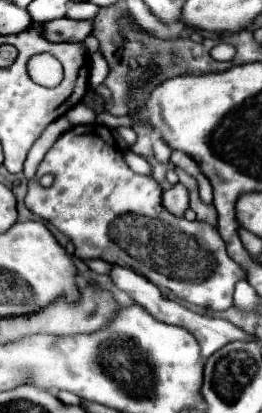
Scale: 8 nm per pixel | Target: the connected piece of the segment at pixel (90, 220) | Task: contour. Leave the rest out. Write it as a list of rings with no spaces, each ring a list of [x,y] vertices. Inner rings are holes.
[[[92,123],[92,125],[76,125],[76,127],[72,127],[72,129],[68,129],[68,131],[66,131],[66,133],[64,133],[64,135],[60,135],[60,137],[58,137],[58,141],[56,141],[56,143],[54,143],[54,145],[52,145],[52,147],[50,147],[50,149],[48,149],[48,153],[46,153],[46,155],[44,155],[44,159],[42,159],[42,163],[40,163],[40,165],[38,165],[38,171],[36,171],[36,179],[34,179],[34,181],[30,181],[30,183],[28,183],[28,195],[26,195],[26,199],[24,199],[24,203],[26,203],[26,207],[28,207],[28,209],[30,209],[30,211],[32,211],[32,213],[36,213],[36,215],[40,215],[40,217],[42,217],[42,219],[46,219],[46,221],[48,221],[48,223],[52,223],[52,225],[54,225],[54,227],[56,227],[56,229],[58,229],[58,231],[62,231],[62,233],[64,233],[64,235],[66,235],[66,237],[68,237],[68,239],[70,239],[70,241],[72,241],[72,243],[74,243],[74,247],[76,247],[76,251],[74,251],[74,255],[76,255],[76,257],[78,257],[78,259],[104,259],[104,261],[108,261],[108,263],[118,263],[118,265],[122,265],[122,267],[128,267],[128,269],[134,269],[134,271],[136,271],[136,273],[140,273],[140,275],[142,275],[142,277],[146,277],[146,279],[148,279],[148,281],[152,281],[152,283],[154,283],[154,285],[156,285],[156,287],[168,287],[168,289],[170,289],[170,291],[172,291],[172,293],[174,293],[174,295],[176,295],[176,297],[180,297],[180,299],[186,299],[186,301],[190,301],[190,303],[194,303],[194,305],[200,305],[200,307],[210,307],[210,309],[214,309],[214,311],[226,311],[226,309],[228,309],[228,307],[232,307],[232,295],[234,295],[234,285],[236,285],[236,283],[238,283],[238,281],[240,281],[240,279],[246,279],[246,273],[244,273],[244,269],[242,269],[242,267],[240,267],[240,265],[236,265],[236,263],[234,263],[234,261],[232,261],[232,259],[230,259],[230,257],[228,257],[228,253],[226,253],[226,245],[224,245],[224,243],[222,243],[222,239],[220,239],[220,233],[218,233],[218,229],[214,229],[214,227],[210,227],[210,225],[208,225],[208,223],[200,223],[200,221],[186,221],[186,219],[180,219],[180,217],[174,217],[174,215],[172,215],[172,213],[168,213],[168,211],[166,211],[166,209],[164,209],[164,205],[162,205],[162,189],[160,189],[160,185],[158,185],[158,183],[156,183],[156,181],[154,181],[154,179],[152,179],[152,177],[144,177],[144,175],[138,175],[138,173],[134,173],[134,171],[132,171],[132,169],[130,169],[130,167],[128,167],[128,165],[126,165],[126,161],[124,161],[124,153],[122,153],[122,149],[120,149],[120,147],[118,147],[118,145],[116,145],[116,141],[114,141],[114,137],[112,137],[112,135],[110,135],[110,129],[108,129],[108,127],[106,127],[106,125],[100,125],[100,123]],[[46,173],[50,173],[50,175],[54,175],[54,183],[52,183],[52,187],[48,187],[48,189],[44,189],[44,187],[40,187],[40,185],[38,185],[38,181],[36,181],[36,179],[38,179],[38,177],[42,177],[42,175],[46,175]]]

